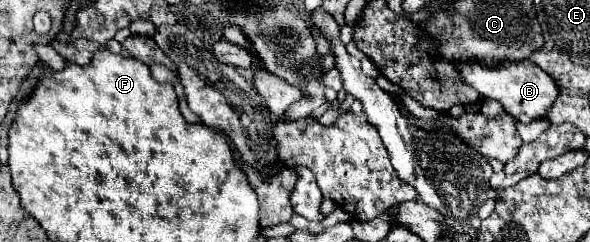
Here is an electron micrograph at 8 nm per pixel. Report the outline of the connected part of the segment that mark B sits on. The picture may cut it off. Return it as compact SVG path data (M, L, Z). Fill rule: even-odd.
M474 60L460 68L462 68L460 70L462 80L466 84L476 88L484 98L498 100L510 116L514 116L516 120L520 120L524 124L546 118L546 114L550 112L550 106L554 106L554 98L558 98L558 84L554 82L554 78L550 78L542 68L538 68L530 60L524 60L524 62L508 62L506 60L494 68L488 68Z

